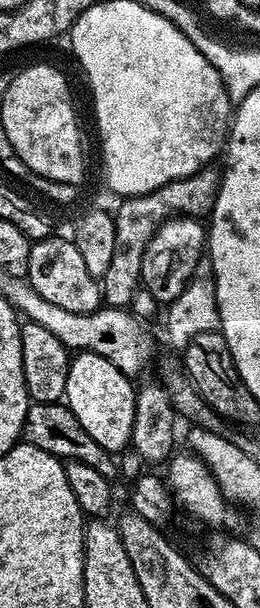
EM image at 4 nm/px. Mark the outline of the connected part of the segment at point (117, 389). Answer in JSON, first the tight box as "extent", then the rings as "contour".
{"extent":[64,351,136,454],"contour":[[[77,351],[68,361],[66,374],[66,390],[64,400],[69,410],[78,418],[83,430],[86,430],[99,446],[111,454],[119,454],[131,445],[134,430],[134,406],[136,405],[136,388],[129,377],[124,376],[118,366],[114,366],[106,358],[88,351]]]}

